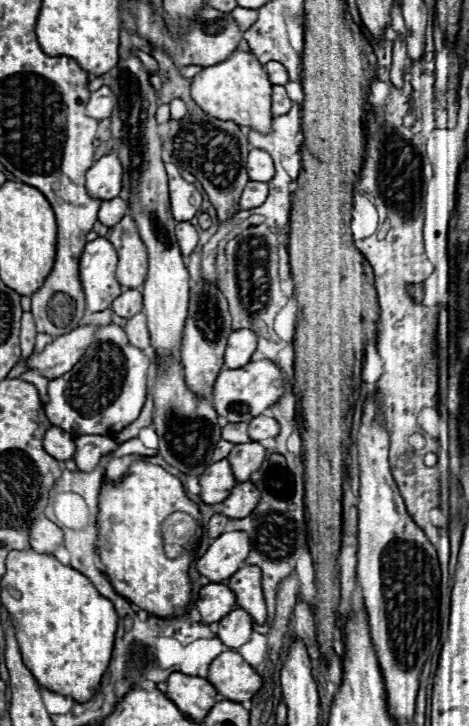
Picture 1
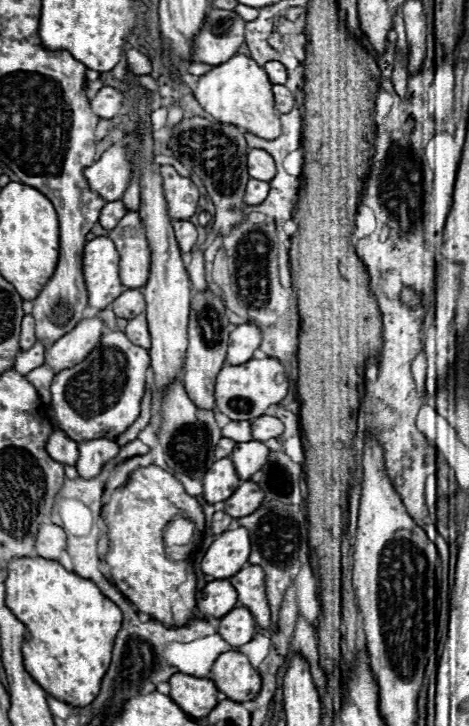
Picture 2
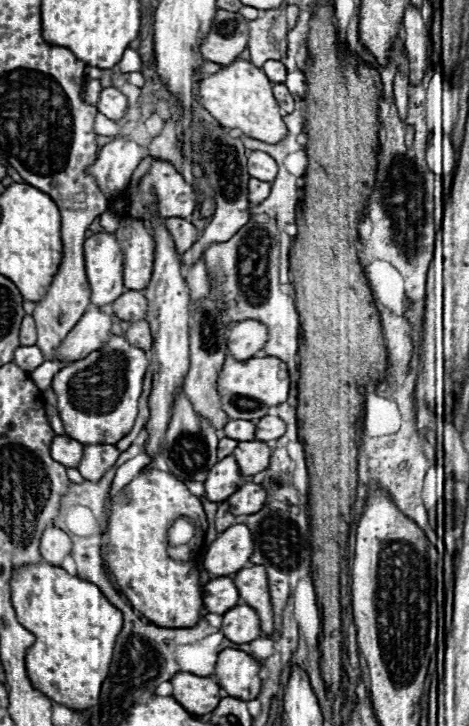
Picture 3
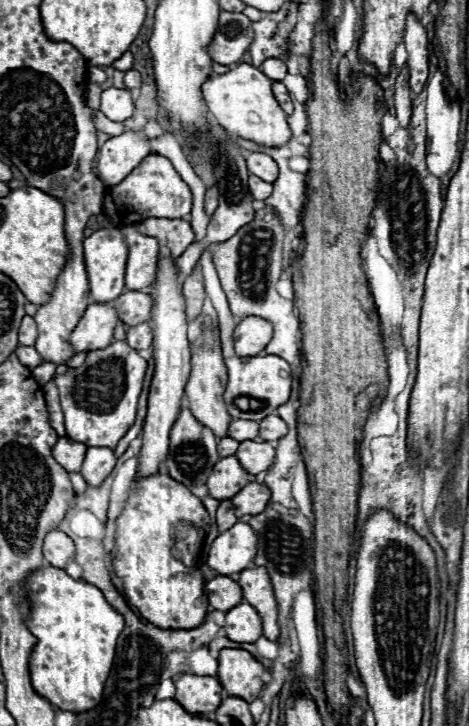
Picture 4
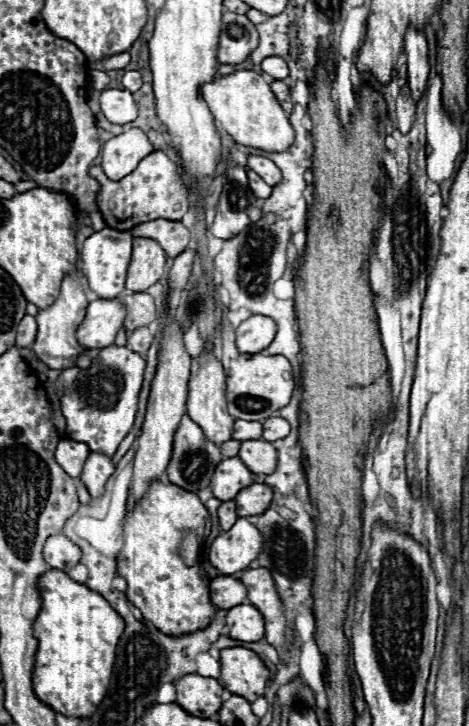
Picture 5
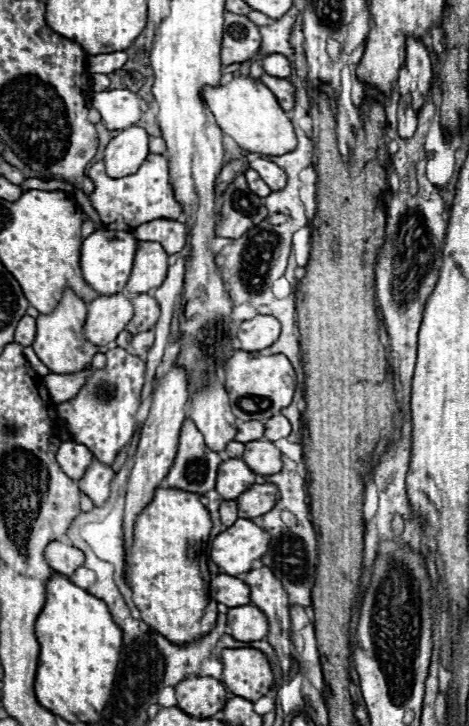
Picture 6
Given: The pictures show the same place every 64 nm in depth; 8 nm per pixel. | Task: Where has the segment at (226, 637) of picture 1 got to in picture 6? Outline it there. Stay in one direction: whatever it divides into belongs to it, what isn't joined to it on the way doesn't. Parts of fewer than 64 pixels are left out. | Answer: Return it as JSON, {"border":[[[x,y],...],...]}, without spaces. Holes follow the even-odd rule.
{"border":[[[236,606],[228,610],[228,626],[232,628],[232,638],[240,642],[262,640],[268,634],[268,620],[256,606]]]}

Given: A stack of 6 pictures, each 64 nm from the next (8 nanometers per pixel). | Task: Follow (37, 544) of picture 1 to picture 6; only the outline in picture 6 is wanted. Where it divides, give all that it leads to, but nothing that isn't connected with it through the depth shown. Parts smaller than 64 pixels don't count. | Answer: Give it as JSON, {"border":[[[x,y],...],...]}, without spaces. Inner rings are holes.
{"border":[[[52,540],[46,546],[44,556],[46,556],[46,562],[50,564],[52,570],[66,574],[66,576],[74,574],[74,570],[84,564],[84,552],[64,540]]]}

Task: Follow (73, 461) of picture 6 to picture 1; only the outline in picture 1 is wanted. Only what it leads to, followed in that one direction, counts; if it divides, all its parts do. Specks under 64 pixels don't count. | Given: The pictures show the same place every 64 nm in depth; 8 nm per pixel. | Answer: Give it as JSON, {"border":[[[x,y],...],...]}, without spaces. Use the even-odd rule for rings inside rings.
{"border":[[[58,426],[48,428],[48,432],[44,434],[44,448],[56,460],[74,458],[74,440],[72,440],[72,436],[68,432],[64,432]]]}

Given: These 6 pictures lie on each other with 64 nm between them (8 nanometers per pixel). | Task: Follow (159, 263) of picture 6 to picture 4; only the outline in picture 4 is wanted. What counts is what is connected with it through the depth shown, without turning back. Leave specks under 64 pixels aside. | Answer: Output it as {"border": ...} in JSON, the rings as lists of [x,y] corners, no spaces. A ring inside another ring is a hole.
{"border":[[[136,224],[122,226],[124,242],[128,244],[128,262],[126,262],[126,290],[144,290],[156,278],[156,264],[160,246],[158,240],[138,232]]]}

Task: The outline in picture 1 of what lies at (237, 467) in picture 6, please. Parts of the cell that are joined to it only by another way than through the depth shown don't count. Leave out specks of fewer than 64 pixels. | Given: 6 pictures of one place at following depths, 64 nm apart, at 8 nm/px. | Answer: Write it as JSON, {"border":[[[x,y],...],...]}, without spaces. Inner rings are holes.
{"border":[[[228,460],[214,462],[204,470],[204,474],[200,474],[200,488],[202,488],[200,498],[202,498],[204,504],[210,504],[210,506],[220,504],[228,498],[228,492],[236,484],[238,482],[232,476]]]}

